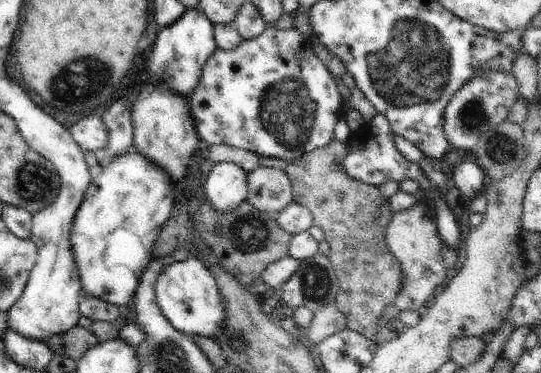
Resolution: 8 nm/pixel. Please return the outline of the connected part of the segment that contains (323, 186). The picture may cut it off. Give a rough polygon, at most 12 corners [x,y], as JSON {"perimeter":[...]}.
{"perimeter":[[346,143],[292,161],[294,202],[325,233],[346,329],[371,340],[404,273],[379,186]]}

